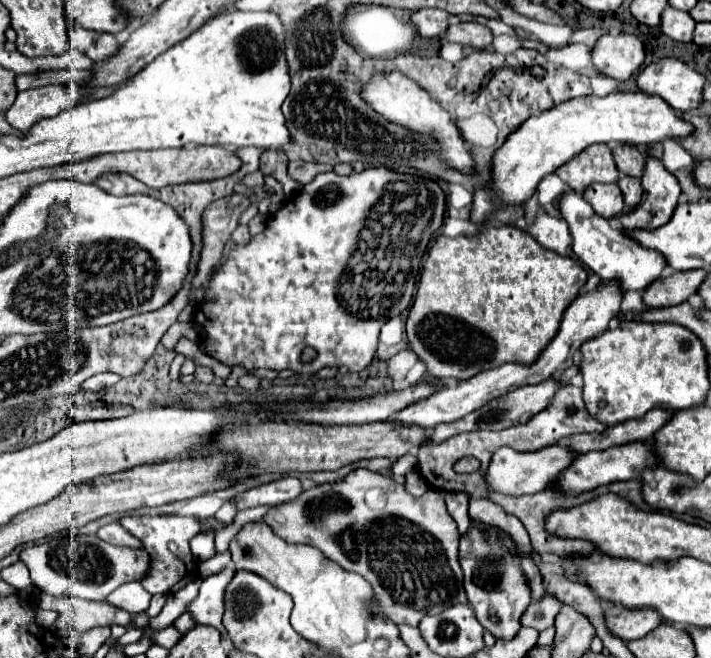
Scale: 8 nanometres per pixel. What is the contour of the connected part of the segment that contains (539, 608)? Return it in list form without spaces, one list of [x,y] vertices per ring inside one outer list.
[[[546,595],[546,601],[540,601],[538,605],[530,603],[530,609],[526,609],[526,613],[522,615],[522,625],[532,627],[536,631],[544,631],[554,625],[554,617],[558,615],[560,607],[562,603],[558,599]]]

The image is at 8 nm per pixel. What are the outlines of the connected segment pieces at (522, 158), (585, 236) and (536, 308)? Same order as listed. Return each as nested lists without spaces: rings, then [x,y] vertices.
[[[610,93],[606,97],[588,95],[548,109],[546,113],[530,117],[522,123],[518,133],[510,135],[506,143],[494,153],[494,195],[484,189],[474,193],[474,209],[470,221],[480,229],[496,205],[520,205],[532,197],[536,185],[544,175],[554,173],[560,165],[582,153],[594,143],[658,143],[668,137],[690,135],[692,125],[682,121],[666,101],[660,97],[646,97],[644,93]]]
[[[566,191],[560,199],[560,213],[570,227],[572,249],[576,257],[582,261],[586,269],[590,269],[600,279],[600,283],[618,281],[622,293],[628,293],[646,289],[650,281],[660,277],[664,269],[662,257],[658,257],[658,253],[654,253],[652,249],[642,249],[642,245],[630,241],[630,237],[626,237],[622,229],[618,229],[614,223],[610,223],[604,217],[598,217],[580,193]]]
[[[512,225],[482,227],[474,237],[438,235],[428,251],[406,319],[410,349],[424,361],[426,373],[436,379],[444,375],[444,379],[460,381],[504,363],[530,365],[558,331],[564,309],[576,299],[586,279],[588,273],[578,261],[544,249],[534,237]]]

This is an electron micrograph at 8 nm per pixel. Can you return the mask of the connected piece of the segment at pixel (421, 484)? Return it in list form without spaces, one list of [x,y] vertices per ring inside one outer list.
[[[418,471],[408,473],[404,479],[406,479],[406,483],[404,483],[406,491],[408,491],[408,493],[412,493],[414,497],[420,497],[420,495],[422,495],[422,493],[428,489],[426,479],[424,479],[424,477],[420,477],[420,475],[418,475]]]

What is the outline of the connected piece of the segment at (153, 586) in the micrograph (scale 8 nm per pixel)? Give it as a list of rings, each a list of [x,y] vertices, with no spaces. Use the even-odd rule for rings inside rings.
[[[128,515],[128,517],[120,519],[120,525],[128,533],[138,537],[144,543],[146,553],[150,555],[150,571],[140,581],[142,587],[148,593],[152,593],[152,595],[156,595],[156,593],[172,595],[196,577],[198,565],[196,565],[192,551],[190,551],[190,539],[200,531],[200,519],[198,517],[182,517],[182,515],[164,515],[164,517],[144,515],[144,517],[140,517],[140,515]]]

